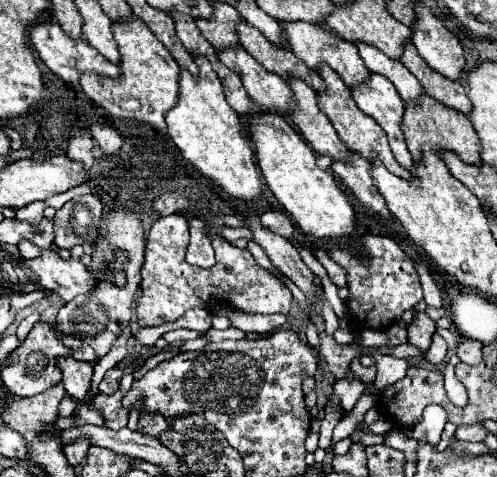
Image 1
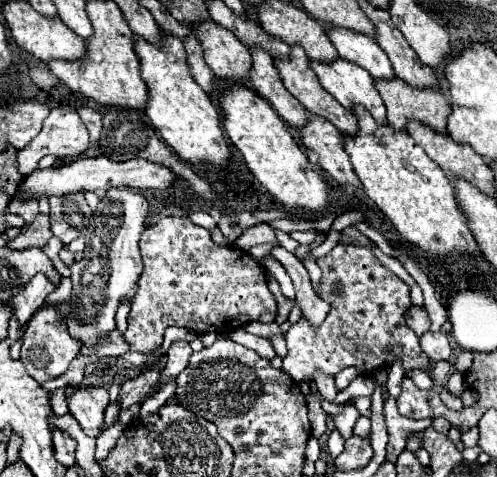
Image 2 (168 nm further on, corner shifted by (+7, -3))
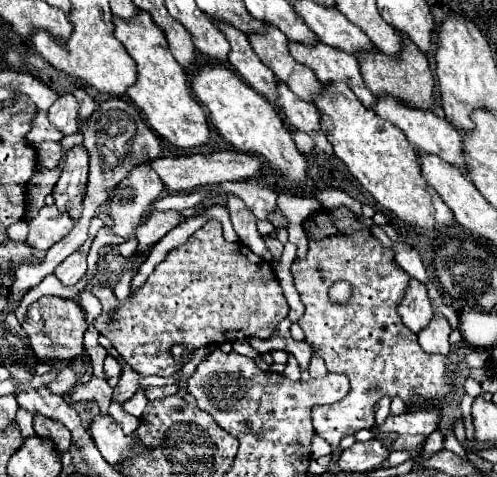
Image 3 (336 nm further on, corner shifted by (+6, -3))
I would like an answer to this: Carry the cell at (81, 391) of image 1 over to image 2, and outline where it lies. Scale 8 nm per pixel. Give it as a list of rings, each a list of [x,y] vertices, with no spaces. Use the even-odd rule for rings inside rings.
[[[70,387],[68,389],[68,405],[70,413],[76,417],[84,433],[92,439],[100,437],[104,431],[104,409],[108,399],[106,387]]]

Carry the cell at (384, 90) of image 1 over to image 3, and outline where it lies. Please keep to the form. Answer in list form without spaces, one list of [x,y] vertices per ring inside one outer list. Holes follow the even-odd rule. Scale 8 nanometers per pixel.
[[[291,43],[291,55],[309,69],[313,69],[323,85],[331,85],[333,81],[345,81],[365,107],[373,107],[377,103],[377,97],[363,83],[359,61],[355,55],[337,51],[325,43],[317,43],[315,47]]]

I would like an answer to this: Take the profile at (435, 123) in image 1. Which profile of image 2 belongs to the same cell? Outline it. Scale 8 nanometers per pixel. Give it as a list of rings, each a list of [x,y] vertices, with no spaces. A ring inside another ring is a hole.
[[[394,77],[394,79],[378,79],[374,83],[376,83],[376,89],[378,89],[378,93],[380,93],[380,97],[382,97],[384,105],[386,105],[388,125],[392,125],[396,129],[404,129],[408,121],[422,121],[422,123],[434,127],[440,133],[448,133],[446,131],[446,119],[450,115],[450,103],[446,101],[446,97],[440,91],[430,89],[430,87],[428,89],[418,89],[416,87],[414,89],[412,85],[404,83],[398,77]]]

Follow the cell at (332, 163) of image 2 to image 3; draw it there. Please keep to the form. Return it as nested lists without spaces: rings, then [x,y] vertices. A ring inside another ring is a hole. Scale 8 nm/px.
[[[279,83],[279,105],[281,105],[287,121],[295,129],[313,137],[317,149],[321,149],[329,157],[335,155],[331,149],[331,143],[327,141],[325,133],[321,131],[321,117],[319,117],[319,111],[313,103],[301,101],[285,83]]]

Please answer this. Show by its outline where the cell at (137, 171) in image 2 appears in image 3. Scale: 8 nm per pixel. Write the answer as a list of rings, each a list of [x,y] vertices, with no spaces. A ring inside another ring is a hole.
[[[217,151],[209,155],[183,155],[183,157],[167,157],[167,159],[161,157],[161,159],[153,159],[149,165],[153,171],[157,171],[165,189],[173,193],[187,193],[199,185],[209,185],[209,183],[249,179],[259,175],[261,169],[261,163],[255,155],[247,155],[239,151]]]

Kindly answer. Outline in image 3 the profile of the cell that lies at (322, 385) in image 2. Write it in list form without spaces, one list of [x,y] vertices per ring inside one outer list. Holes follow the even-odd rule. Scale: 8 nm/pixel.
[[[311,357],[311,363],[309,363],[309,375],[315,377],[315,379],[321,379],[321,377],[325,377],[327,373],[329,373],[329,371],[327,371],[323,359],[321,359],[321,357]]]

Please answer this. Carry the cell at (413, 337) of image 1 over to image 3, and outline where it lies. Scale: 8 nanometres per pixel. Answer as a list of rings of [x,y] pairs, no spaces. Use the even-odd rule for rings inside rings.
[[[417,279],[409,281],[407,293],[399,305],[399,315],[413,333],[419,333],[431,323],[433,311],[431,311],[431,303],[427,297],[427,287],[421,281]]]

